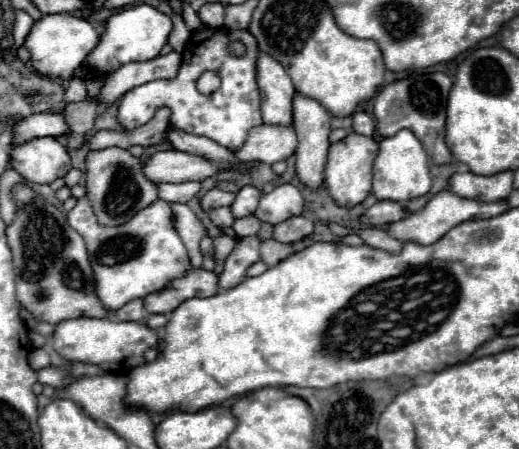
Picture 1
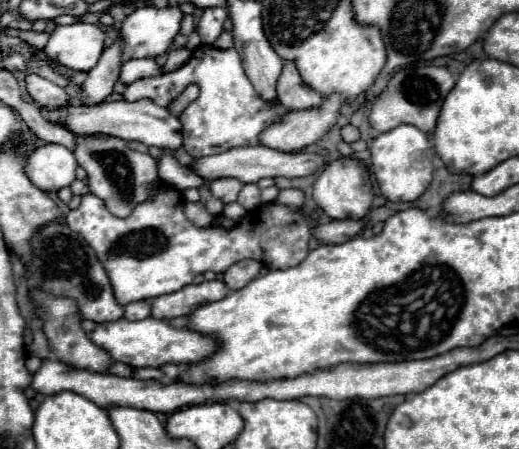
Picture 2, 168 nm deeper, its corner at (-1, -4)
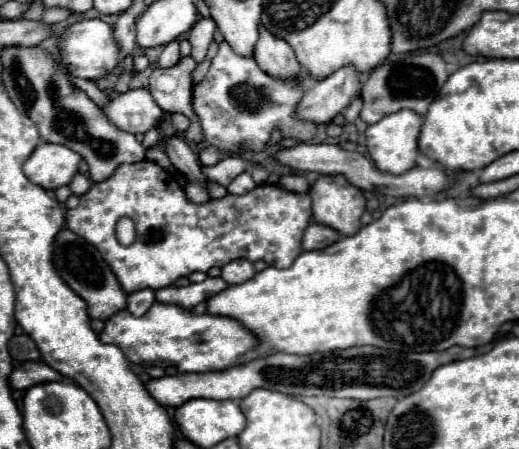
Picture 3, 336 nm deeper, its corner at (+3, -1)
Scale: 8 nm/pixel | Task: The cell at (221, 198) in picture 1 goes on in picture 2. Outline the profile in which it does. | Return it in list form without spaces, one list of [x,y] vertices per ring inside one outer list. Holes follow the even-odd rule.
[[[217,178],[217,180],[209,182],[209,188],[211,188],[213,196],[219,198],[221,202],[225,202],[225,204],[237,200],[237,194],[239,194],[241,186],[243,186],[243,182],[239,182],[237,178]]]

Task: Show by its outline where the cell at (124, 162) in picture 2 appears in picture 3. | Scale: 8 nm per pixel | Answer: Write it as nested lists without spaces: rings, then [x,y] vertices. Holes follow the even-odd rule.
[[[5,47],[5,49],[1,49],[1,63],[3,63],[1,83],[7,89],[7,95],[11,97],[15,107],[19,109],[19,99],[21,99],[21,105],[25,107],[29,119],[35,121],[35,125],[37,125],[37,129],[45,141],[61,143],[61,145],[67,145],[69,149],[77,151],[87,161],[89,179],[93,183],[101,183],[101,181],[109,179],[119,165],[145,159],[145,149],[137,141],[137,137],[117,129],[115,125],[111,125],[109,119],[103,115],[101,107],[97,107],[81,89],[73,87],[69,83],[67,73],[63,69],[59,69],[59,65],[55,61],[51,61],[43,49],[39,49],[39,47]]]

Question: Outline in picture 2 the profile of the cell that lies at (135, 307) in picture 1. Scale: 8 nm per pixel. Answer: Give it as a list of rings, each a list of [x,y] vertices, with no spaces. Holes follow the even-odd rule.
[[[139,300],[125,306],[127,320],[143,320],[147,316],[151,316],[151,300]]]

